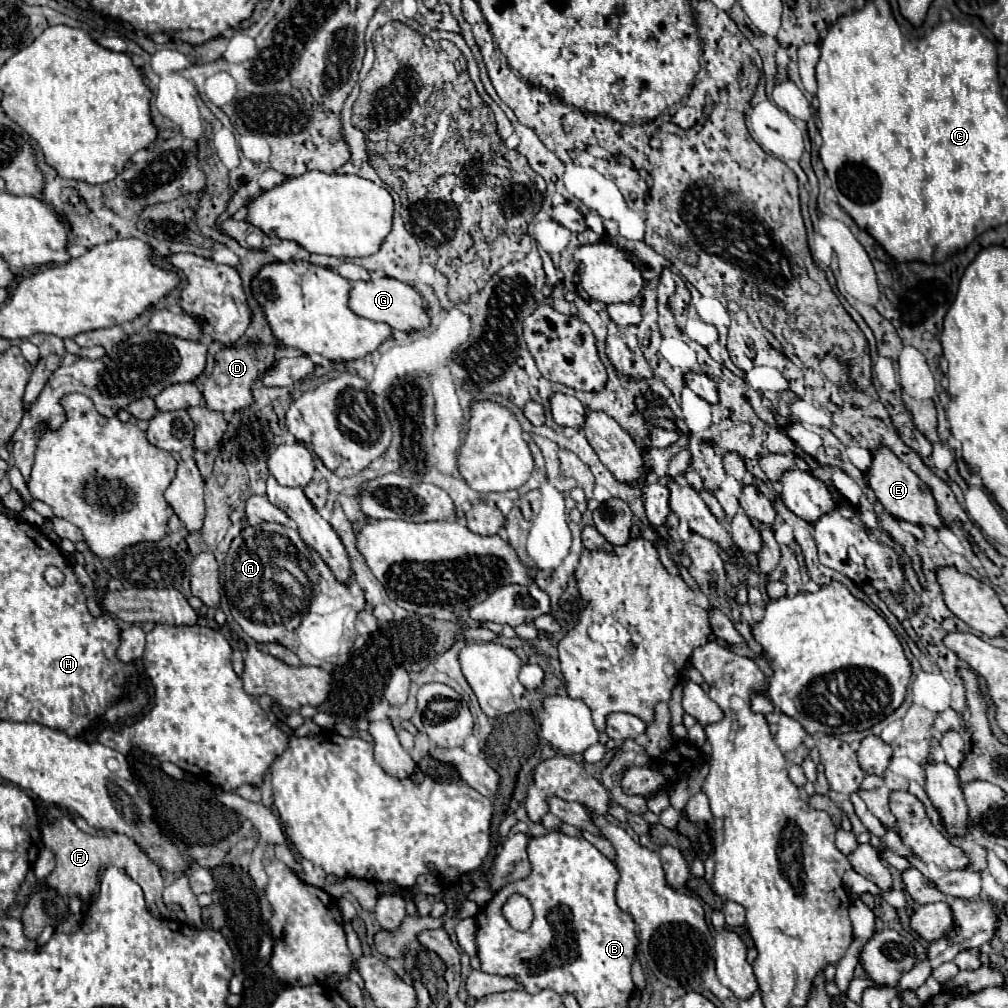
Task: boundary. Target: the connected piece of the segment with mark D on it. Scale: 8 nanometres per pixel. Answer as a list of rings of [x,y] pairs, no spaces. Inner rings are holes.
[[[247,345],[247,347],[227,347],[217,353],[215,367],[211,375],[203,381],[203,401],[205,407],[217,413],[233,413],[253,403],[251,385],[261,379],[261,375],[275,363],[273,345]]]

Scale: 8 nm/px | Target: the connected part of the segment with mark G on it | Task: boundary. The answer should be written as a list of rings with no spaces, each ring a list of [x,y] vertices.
[[[373,277],[369,281],[351,281],[349,289],[349,309],[363,319],[387,323],[393,329],[409,331],[409,329],[423,329],[429,325],[429,317],[423,307],[421,295],[407,283],[389,277]]]

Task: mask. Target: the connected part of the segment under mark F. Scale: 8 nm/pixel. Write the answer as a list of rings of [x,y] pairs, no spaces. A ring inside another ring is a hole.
[[[63,815],[61,819],[55,819],[51,825],[41,827],[41,839],[43,839],[43,845],[55,855],[55,869],[49,873],[45,881],[59,895],[77,895],[85,901],[95,891],[97,875],[103,867],[111,867],[111,865],[125,867],[125,873],[143,889],[151,915],[159,919],[169,917],[169,911],[161,899],[163,887],[165,887],[161,871],[157,871],[157,867],[149,863],[149,857],[145,855],[145,851],[141,851],[141,847],[137,847],[137,843],[133,843],[133,839],[129,839],[127,835],[121,835],[121,833],[87,835],[73,823],[69,815]]]

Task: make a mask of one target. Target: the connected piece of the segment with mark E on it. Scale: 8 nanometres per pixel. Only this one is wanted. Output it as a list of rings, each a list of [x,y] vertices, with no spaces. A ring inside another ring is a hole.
[[[881,445],[873,451],[873,461],[867,469],[867,479],[869,479],[869,487],[873,489],[877,501],[883,505],[885,511],[895,515],[897,519],[903,519],[903,521],[909,521],[921,527],[923,525],[931,525],[935,529],[943,527],[943,521],[937,513],[937,505],[935,505],[935,499],[929,487],[903,461],[899,461],[887,447]]]

